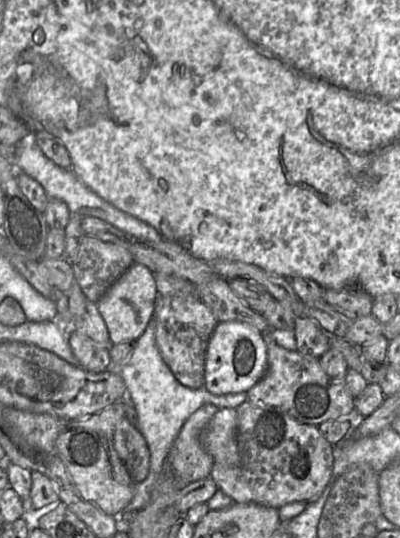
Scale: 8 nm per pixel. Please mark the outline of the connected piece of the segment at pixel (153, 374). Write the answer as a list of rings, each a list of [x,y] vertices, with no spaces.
[[[154,316],[145,331],[137,339],[137,345],[128,360],[119,367],[119,371],[127,390],[127,398],[133,403],[138,416],[137,429],[145,438],[150,451],[150,468],[147,478],[136,485],[133,499],[122,513],[137,513],[150,501],[152,492],[164,468],[166,459],[174,440],[180,433],[186,420],[200,407],[212,404],[221,408],[237,409],[248,401],[247,392],[227,395],[213,395],[203,385],[199,389],[183,386],[175,378],[161,357],[155,338],[156,322]]]

